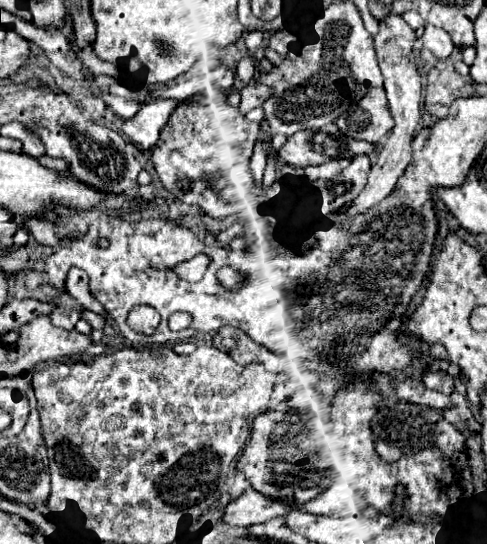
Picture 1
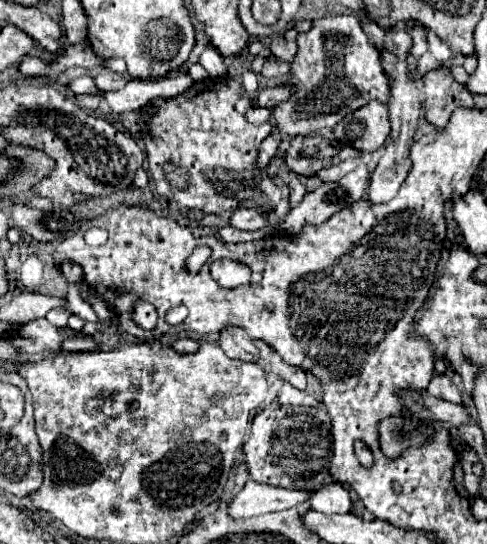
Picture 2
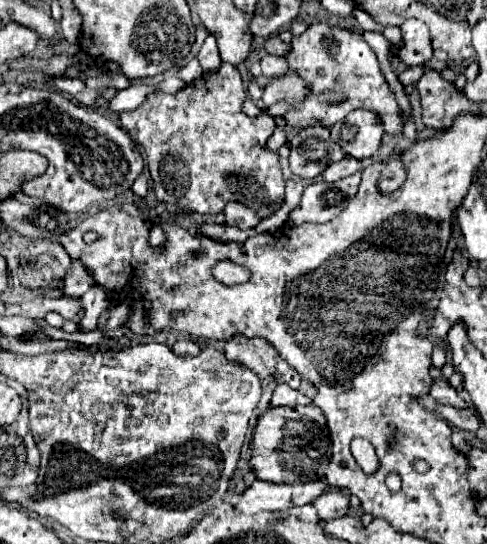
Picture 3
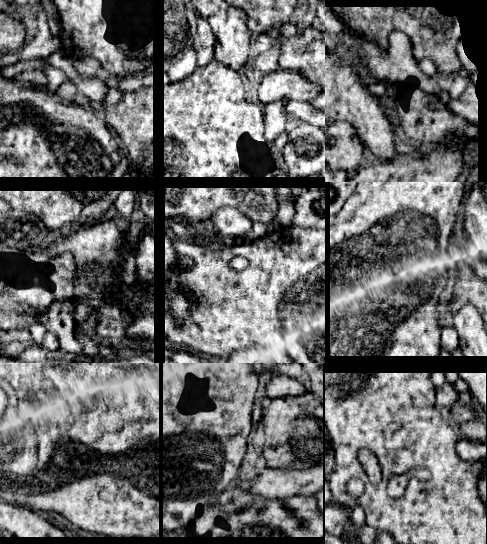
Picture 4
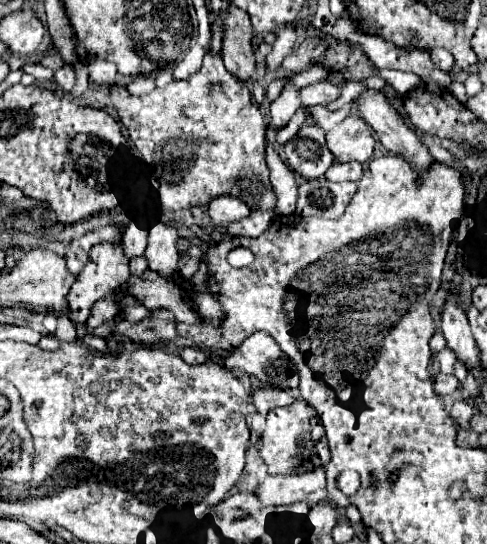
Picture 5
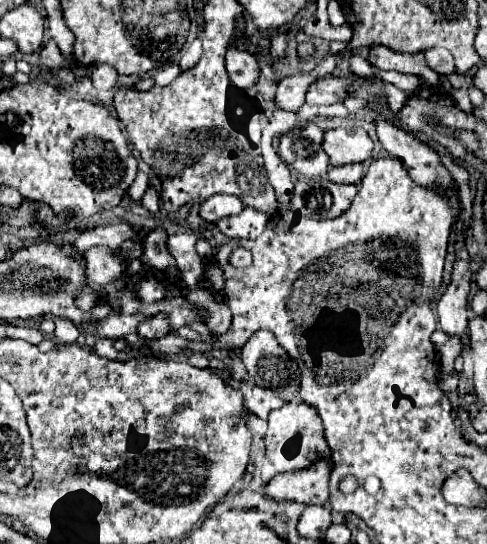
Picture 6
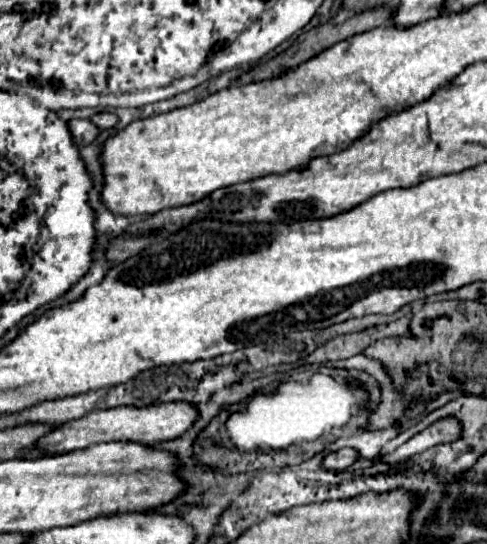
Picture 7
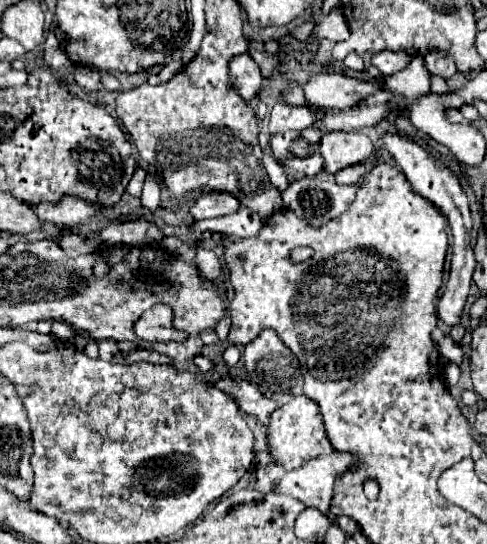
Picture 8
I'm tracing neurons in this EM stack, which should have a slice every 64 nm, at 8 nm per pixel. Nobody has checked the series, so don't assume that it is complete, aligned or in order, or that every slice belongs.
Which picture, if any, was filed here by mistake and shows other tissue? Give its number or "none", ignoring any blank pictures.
7

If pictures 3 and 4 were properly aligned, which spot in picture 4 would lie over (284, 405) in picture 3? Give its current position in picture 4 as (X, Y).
(288, 395)

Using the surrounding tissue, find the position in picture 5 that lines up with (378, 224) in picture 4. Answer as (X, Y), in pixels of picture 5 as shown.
(379, 228)

